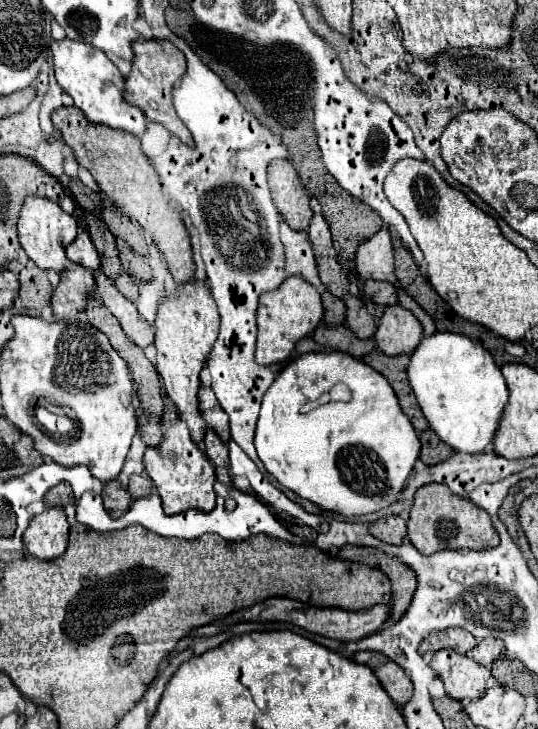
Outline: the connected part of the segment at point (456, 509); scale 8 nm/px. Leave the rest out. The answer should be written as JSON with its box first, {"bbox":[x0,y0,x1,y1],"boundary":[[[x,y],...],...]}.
{"bbox":[407,484,499,556],"boundary":[[[427,484],[417,490],[415,502],[411,508],[411,518],[407,522],[411,544],[423,554],[429,556],[439,550],[485,550],[499,544],[497,530],[491,524],[491,516],[479,506],[471,504],[467,498],[457,496],[445,488],[445,484]]]}

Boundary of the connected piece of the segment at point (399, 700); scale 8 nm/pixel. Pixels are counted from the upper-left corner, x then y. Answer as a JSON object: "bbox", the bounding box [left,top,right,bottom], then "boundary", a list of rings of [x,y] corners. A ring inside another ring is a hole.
{"bbox":[353,652,413,706],"boundary":[[[357,652],[353,660],[373,670],[373,674],[377,676],[377,680],[395,704],[403,706],[409,702],[409,698],[413,696],[413,684],[401,666],[397,666],[393,660],[377,652]]]}

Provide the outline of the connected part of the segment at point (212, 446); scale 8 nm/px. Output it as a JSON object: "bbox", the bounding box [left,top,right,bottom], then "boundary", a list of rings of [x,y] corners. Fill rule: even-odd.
{"bbox":[205,430,229,478],"boundary":[[[207,430],[207,434],[205,434],[205,450],[207,450],[207,458],[215,466],[219,478],[227,478],[229,476],[227,474],[227,470],[229,470],[229,450],[213,430]]]}

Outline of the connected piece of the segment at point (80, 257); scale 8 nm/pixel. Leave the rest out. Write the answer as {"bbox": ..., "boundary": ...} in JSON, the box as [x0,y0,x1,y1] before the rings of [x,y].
{"bbox":[65,228,101,272],"boundary":[[[79,228],[77,240],[75,240],[73,244],[69,244],[65,250],[67,250],[67,258],[69,258],[71,262],[75,262],[75,264],[79,264],[79,266],[83,266],[83,268],[89,268],[89,270],[93,270],[93,272],[95,272],[95,270],[101,270],[99,254],[97,254],[97,250],[95,250],[89,234],[87,234],[83,228]]]}

